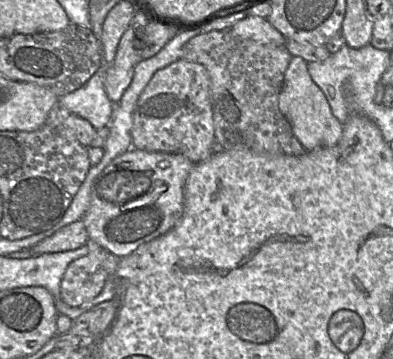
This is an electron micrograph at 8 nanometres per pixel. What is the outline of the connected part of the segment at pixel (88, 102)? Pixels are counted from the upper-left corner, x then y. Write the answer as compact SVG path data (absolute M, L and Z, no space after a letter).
M104 67L77 90L59 97L70 113L84 118L96 130L110 124L115 107L105 91L103 70Z

